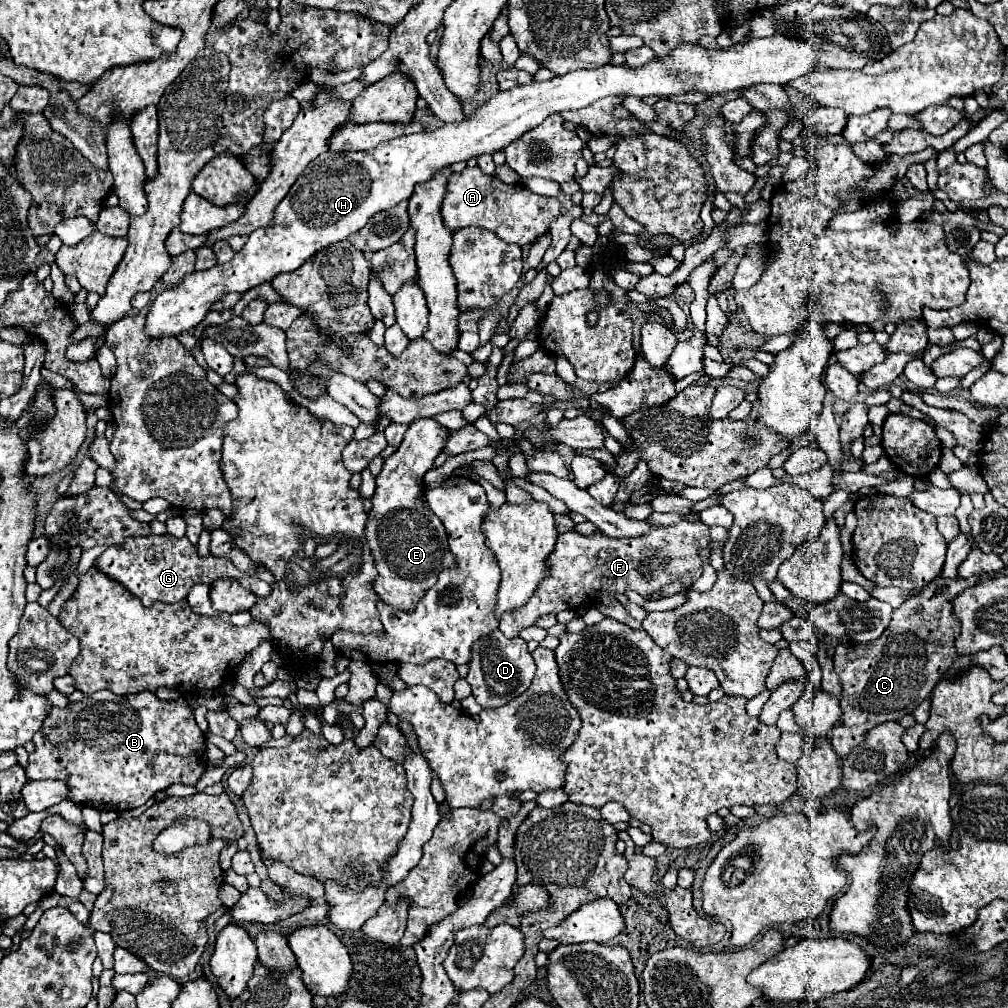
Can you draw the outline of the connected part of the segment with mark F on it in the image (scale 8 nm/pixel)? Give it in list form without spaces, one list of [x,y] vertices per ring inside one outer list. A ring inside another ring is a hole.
[[[703,522],[661,526],[639,538],[609,538],[601,532],[593,536],[581,536],[577,532],[559,534],[555,550],[551,552],[551,558],[547,558],[549,574],[543,578],[543,584],[539,584],[539,590],[535,590],[535,598],[531,598],[523,610],[503,614],[499,630],[507,638],[515,638],[523,628],[533,626],[539,616],[575,610],[587,604],[587,598],[595,600],[605,594],[613,596],[615,592],[625,594],[625,590],[635,590],[641,596],[647,596],[661,590],[667,582],[695,582],[703,570],[697,550],[701,546],[709,546],[709,542],[709,526]]]

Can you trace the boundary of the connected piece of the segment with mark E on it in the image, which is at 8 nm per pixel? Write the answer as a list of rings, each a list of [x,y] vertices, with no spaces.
[[[431,418],[415,420],[409,424],[397,452],[385,458],[383,470],[375,478],[377,488],[371,496],[373,506],[365,526],[365,536],[379,572],[373,586],[383,602],[401,610],[415,608],[419,598],[437,582],[439,572],[455,566],[455,558],[451,556],[447,544],[447,532],[425,502],[423,482],[423,476],[431,470],[435,456],[441,454],[447,434],[449,432]]]

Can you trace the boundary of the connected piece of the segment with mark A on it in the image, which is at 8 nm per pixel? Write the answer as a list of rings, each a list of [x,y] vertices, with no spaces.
[[[477,166],[465,168],[459,174],[451,174],[447,182],[447,194],[441,204],[441,218],[449,232],[479,226],[497,234],[507,244],[527,246],[539,236],[547,234],[549,224],[561,214],[557,198],[545,198],[529,192],[523,184],[505,184],[495,176],[483,174]]]

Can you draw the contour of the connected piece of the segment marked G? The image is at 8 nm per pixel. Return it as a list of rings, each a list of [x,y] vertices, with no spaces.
[[[147,536],[147,538],[125,538],[125,546],[107,548],[95,562],[95,566],[109,578],[121,582],[133,596],[141,600],[143,606],[153,606],[155,602],[179,602],[183,600],[193,584],[211,584],[217,578],[241,578],[233,562],[227,558],[207,556],[201,558],[197,548],[183,536]]]

